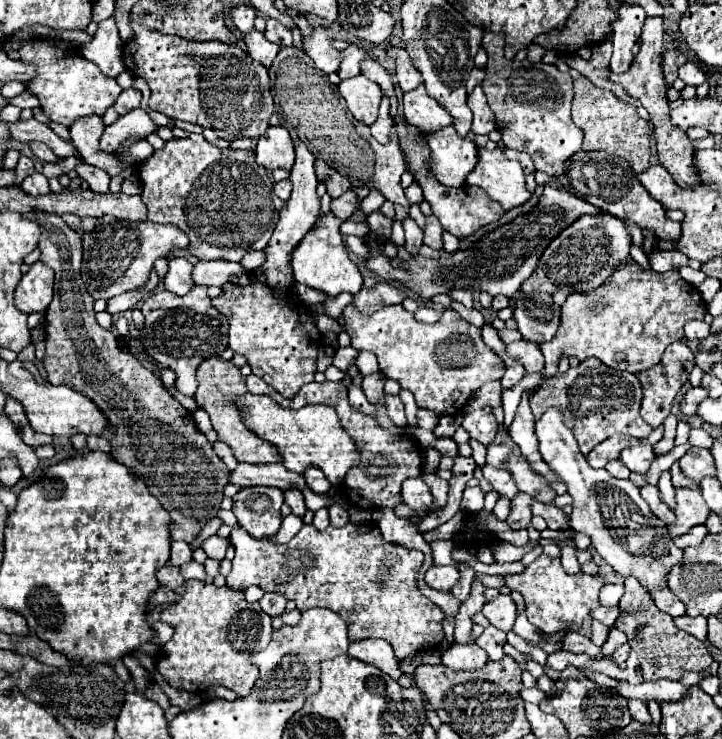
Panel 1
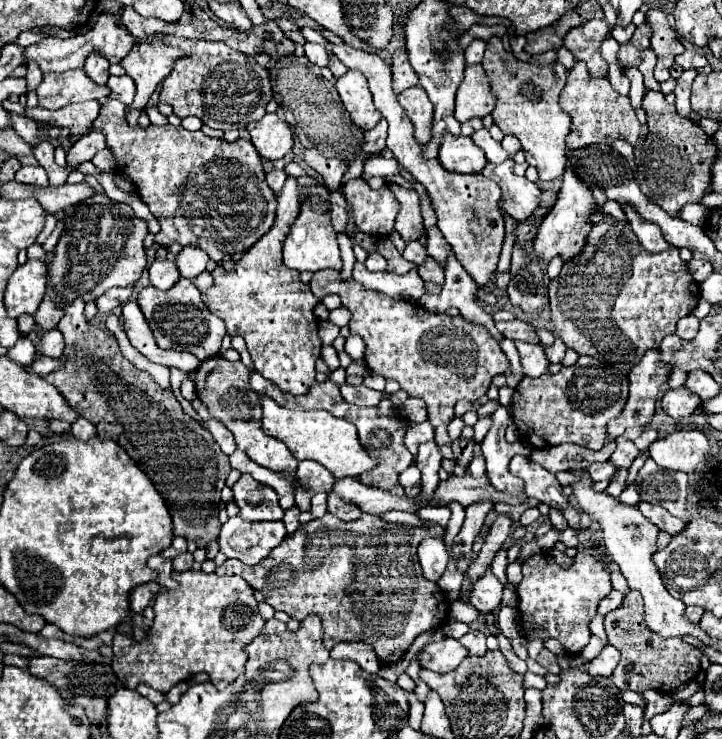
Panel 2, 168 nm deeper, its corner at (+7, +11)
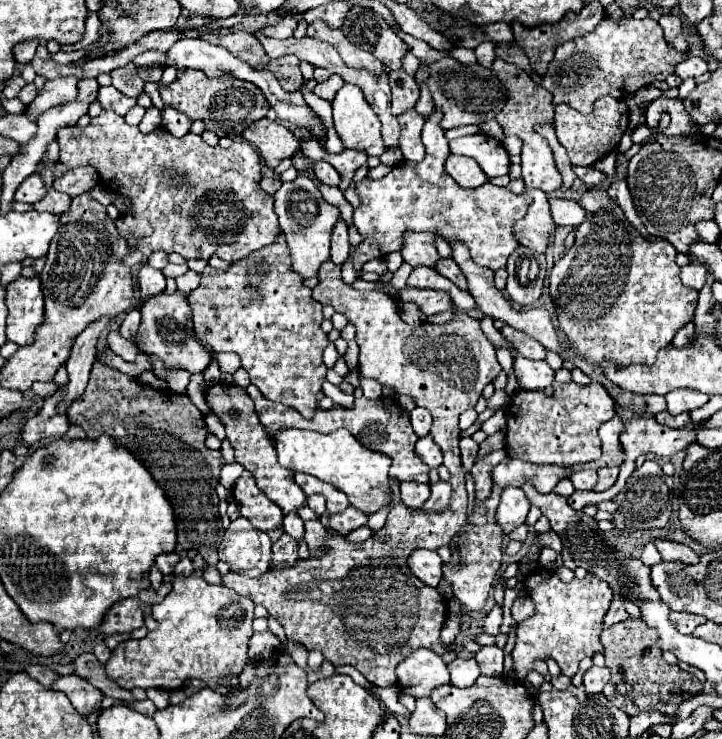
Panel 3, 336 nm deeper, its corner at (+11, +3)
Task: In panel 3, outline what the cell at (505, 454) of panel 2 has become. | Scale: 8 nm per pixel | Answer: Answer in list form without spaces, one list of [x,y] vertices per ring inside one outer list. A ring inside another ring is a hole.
[[[514,486],[504,488],[496,512],[496,520],[502,526],[504,534],[510,534],[516,526],[524,524],[528,510],[530,510],[530,502],[522,488],[514,488]]]

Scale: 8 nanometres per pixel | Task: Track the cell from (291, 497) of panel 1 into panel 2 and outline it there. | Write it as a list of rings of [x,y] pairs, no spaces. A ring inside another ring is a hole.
[[[294,506],[294,508],[286,510],[286,514],[284,514],[282,522],[286,524],[286,532],[288,532],[288,536],[292,536],[292,534],[296,532],[296,528],[298,528],[298,516],[300,516],[298,506]]]

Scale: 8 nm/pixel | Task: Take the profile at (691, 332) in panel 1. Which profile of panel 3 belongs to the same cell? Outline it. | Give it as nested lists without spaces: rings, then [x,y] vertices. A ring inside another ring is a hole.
[[[692,322],[686,324],[686,326],[682,326],[682,328],[676,332],[672,346],[676,346],[676,348],[686,348],[686,346],[692,342],[692,338],[694,338],[694,330],[696,330],[696,328],[694,328]]]

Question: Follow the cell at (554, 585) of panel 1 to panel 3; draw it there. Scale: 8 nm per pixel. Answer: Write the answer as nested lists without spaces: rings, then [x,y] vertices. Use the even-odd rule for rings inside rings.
[[[542,568],[542,574],[532,572],[530,576],[526,576],[526,592],[534,602],[534,614],[522,620],[516,632],[512,658],[518,680],[524,680],[524,674],[532,668],[534,660],[546,658],[554,658],[564,676],[574,676],[582,658],[592,658],[594,652],[602,650],[602,644],[598,640],[602,632],[602,620],[614,598],[608,582],[600,580],[594,574],[586,574],[586,578],[582,580],[574,578],[572,582],[562,582],[556,572]]]

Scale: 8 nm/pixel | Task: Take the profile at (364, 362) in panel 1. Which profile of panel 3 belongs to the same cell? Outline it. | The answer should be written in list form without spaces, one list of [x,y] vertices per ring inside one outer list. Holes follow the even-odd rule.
[[[354,340],[348,342],[348,350],[344,354],[344,360],[346,360],[346,364],[348,364],[350,370],[358,368],[358,344]]]

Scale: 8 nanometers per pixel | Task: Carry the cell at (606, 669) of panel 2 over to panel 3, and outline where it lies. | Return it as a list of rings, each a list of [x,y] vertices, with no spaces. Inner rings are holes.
[[[592,666],[590,670],[586,670],[584,674],[584,690],[588,694],[598,694],[602,692],[602,688],[606,686],[606,682],[610,680],[610,670],[604,666],[604,668],[598,668],[598,666]]]

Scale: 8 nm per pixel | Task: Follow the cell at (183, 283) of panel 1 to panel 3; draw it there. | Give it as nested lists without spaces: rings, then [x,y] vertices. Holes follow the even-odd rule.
[[[144,264],[140,274],[138,274],[138,286],[140,286],[140,294],[142,296],[156,296],[156,294],[162,294],[164,288],[166,288],[166,278],[160,270]]]

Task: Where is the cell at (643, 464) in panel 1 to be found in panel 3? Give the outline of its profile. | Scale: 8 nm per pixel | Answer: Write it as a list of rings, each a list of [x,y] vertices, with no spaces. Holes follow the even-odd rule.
[[[600,468],[598,470],[598,484],[596,484],[596,492],[602,492],[602,490],[608,490],[618,478],[618,468]]]

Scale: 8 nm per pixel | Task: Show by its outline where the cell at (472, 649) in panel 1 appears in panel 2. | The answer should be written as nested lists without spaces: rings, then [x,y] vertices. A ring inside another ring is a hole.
[[[444,638],[440,642],[430,642],[426,646],[422,646],[422,650],[418,652],[418,662],[422,668],[428,668],[432,672],[452,672],[458,668],[458,664],[468,656],[468,652],[464,652],[462,644],[454,638]]]

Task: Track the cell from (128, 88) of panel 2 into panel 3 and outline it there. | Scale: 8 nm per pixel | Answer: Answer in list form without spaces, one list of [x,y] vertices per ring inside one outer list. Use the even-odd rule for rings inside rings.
[[[104,86],[98,90],[98,102],[104,110],[114,110],[120,116],[126,116],[128,110],[136,106],[136,98],[128,98],[122,92],[118,92],[114,86]]]

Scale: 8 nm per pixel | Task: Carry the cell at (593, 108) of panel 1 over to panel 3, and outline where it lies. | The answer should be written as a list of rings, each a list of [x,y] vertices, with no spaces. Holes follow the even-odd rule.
[[[612,96],[598,98],[594,102],[594,110],[590,114],[580,114],[574,108],[570,108],[568,104],[558,104],[554,110],[556,110],[556,116],[554,116],[556,136],[558,136],[560,144],[566,148],[570,162],[574,166],[592,166],[596,160],[604,158],[612,150],[616,150],[622,134],[626,132],[626,128],[630,124],[628,106],[624,104],[624,100],[616,100]]]

